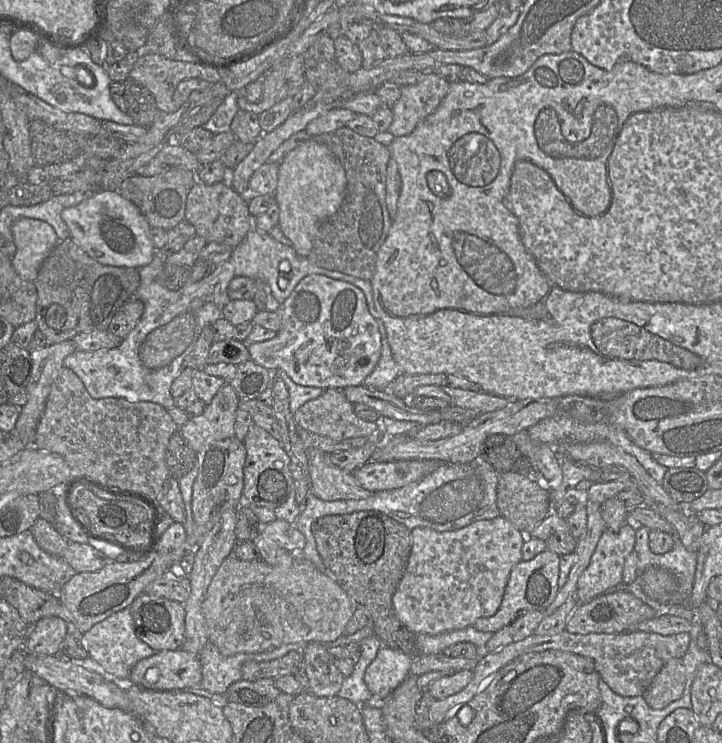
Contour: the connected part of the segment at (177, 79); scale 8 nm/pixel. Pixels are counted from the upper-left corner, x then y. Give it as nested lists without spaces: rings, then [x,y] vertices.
[[[143,54],[130,72],[130,78],[141,83],[154,96],[161,112],[178,110],[173,100],[177,85],[186,79],[199,78],[211,84],[222,78],[222,72],[194,62],[168,59],[159,54]]]

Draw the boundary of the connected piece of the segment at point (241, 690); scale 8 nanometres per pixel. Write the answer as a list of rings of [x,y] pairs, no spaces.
[[[262,678],[256,681],[240,680],[231,684],[225,696],[228,702],[261,707],[272,702],[280,693],[281,691],[275,685],[275,679]]]

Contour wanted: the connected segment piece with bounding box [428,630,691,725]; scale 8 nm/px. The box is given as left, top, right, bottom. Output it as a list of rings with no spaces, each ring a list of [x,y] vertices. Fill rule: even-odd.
[[[563,630],[558,634],[545,636],[533,633],[520,641],[510,643],[496,651],[482,652],[473,670],[473,677],[468,685],[460,692],[449,697],[435,699],[429,707],[428,716],[432,722],[438,725],[441,724],[453,716],[455,709],[452,708],[469,702],[489,678],[513,659],[526,653],[545,650],[561,650],[591,658],[595,663],[595,668],[600,677],[612,691],[624,697],[643,696],[655,676],[669,660],[673,658],[682,659],[684,657],[689,648],[690,641],[691,635],[689,632],[672,635],[662,635],[645,631],[573,634],[567,630]]]

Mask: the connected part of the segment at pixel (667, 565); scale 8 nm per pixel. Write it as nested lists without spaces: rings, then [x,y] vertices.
[[[642,526],[636,530],[636,550],[639,558],[638,576],[649,567],[659,567],[672,573],[682,586],[686,598],[692,595],[697,568],[698,552],[688,550],[676,538],[674,547],[666,553],[654,553],[649,546],[650,529]]]

